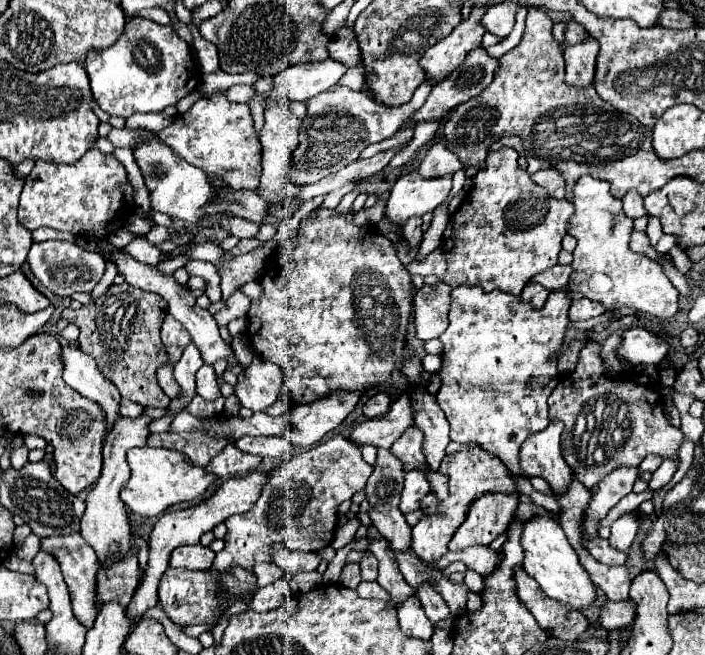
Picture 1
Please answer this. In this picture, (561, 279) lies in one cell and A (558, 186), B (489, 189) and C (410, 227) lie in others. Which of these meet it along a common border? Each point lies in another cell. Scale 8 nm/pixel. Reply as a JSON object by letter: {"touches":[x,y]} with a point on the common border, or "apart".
{"A":"apart","B":{"touches":[542,271]},"C":"apart"}

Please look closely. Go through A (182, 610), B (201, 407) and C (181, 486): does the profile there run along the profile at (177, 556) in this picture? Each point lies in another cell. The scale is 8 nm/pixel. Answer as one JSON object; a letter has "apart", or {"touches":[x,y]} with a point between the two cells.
{"A":{"touches":[189,568]},"B":"apart","C":"apart"}

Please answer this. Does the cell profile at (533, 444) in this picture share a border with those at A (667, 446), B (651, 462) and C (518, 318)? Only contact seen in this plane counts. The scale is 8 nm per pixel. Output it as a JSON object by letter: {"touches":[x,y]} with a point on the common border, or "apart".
{"A":{"touches":[560,444]},"B":"apart","C":{"touches":[524,441]}}

